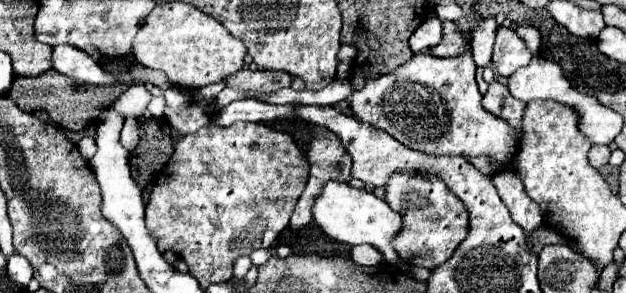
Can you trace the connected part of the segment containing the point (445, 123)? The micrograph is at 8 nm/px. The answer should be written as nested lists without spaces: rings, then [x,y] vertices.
[[[471,49],[451,59],[417,53],[393,73],[381,77],[379,83],[367,83],[361,91],[355,91],[347,81],[335,79],[321,91],[293,91],[289,87],[261,99],[273,105],[335,105],[347,99],[351,103],[353,117],[387,131],[409,149],[429,155],[461,155],[465,159],[485,155],[491,159],[493,165],[503,165],[517,149],[519,137],[507,119],[501,119],[481,107],[481,93],[475,83],[475,69],[477,65],[473,61]]]

